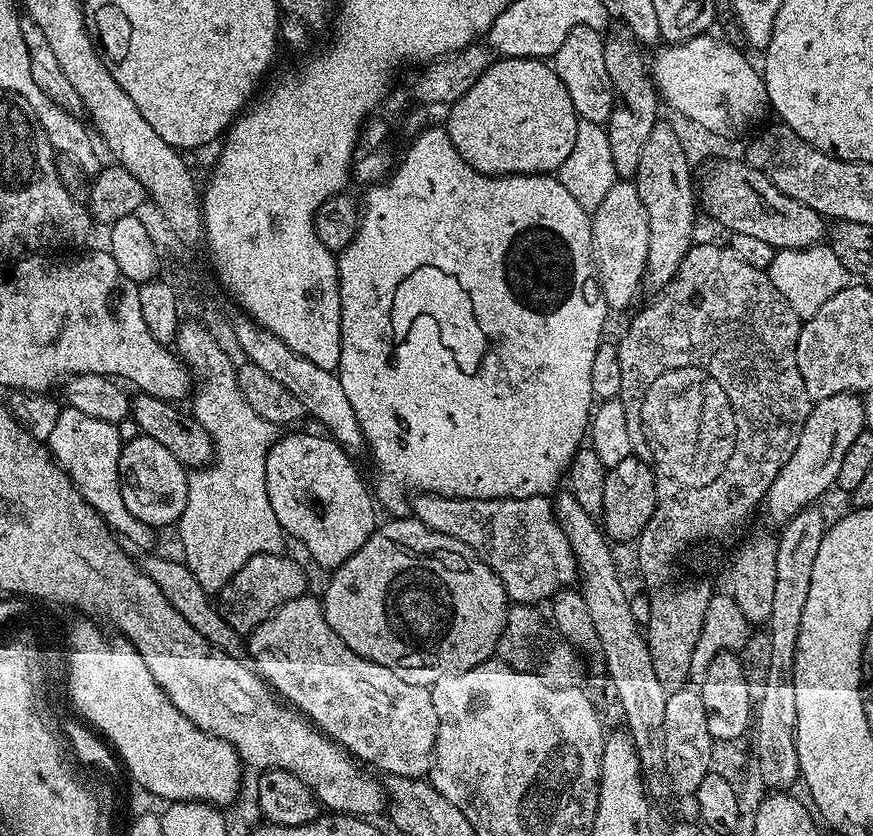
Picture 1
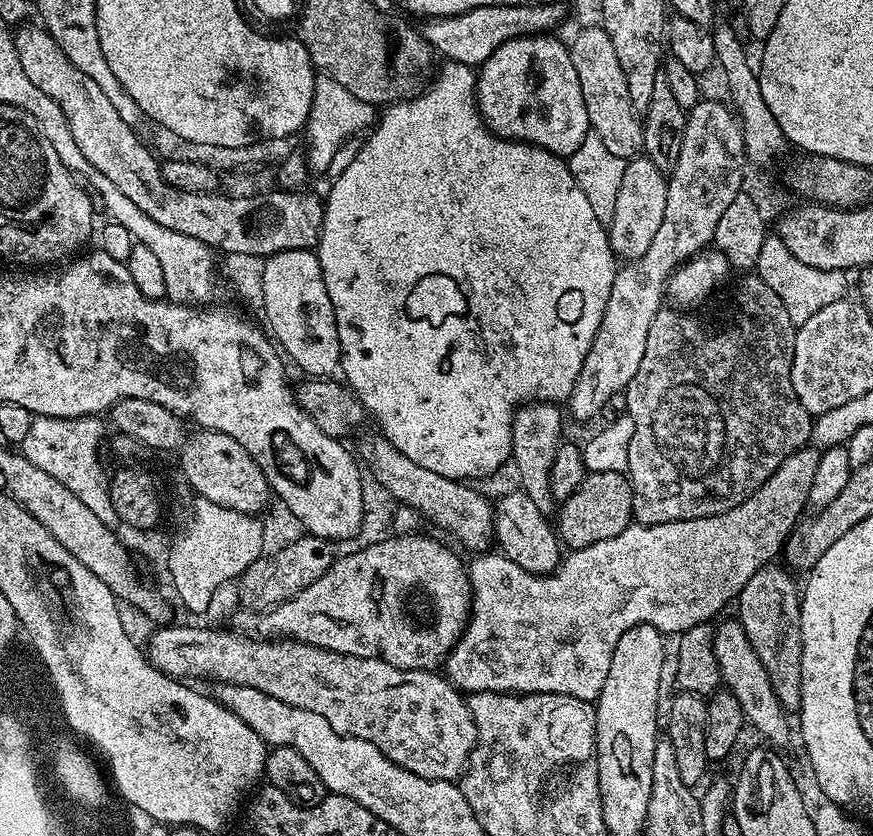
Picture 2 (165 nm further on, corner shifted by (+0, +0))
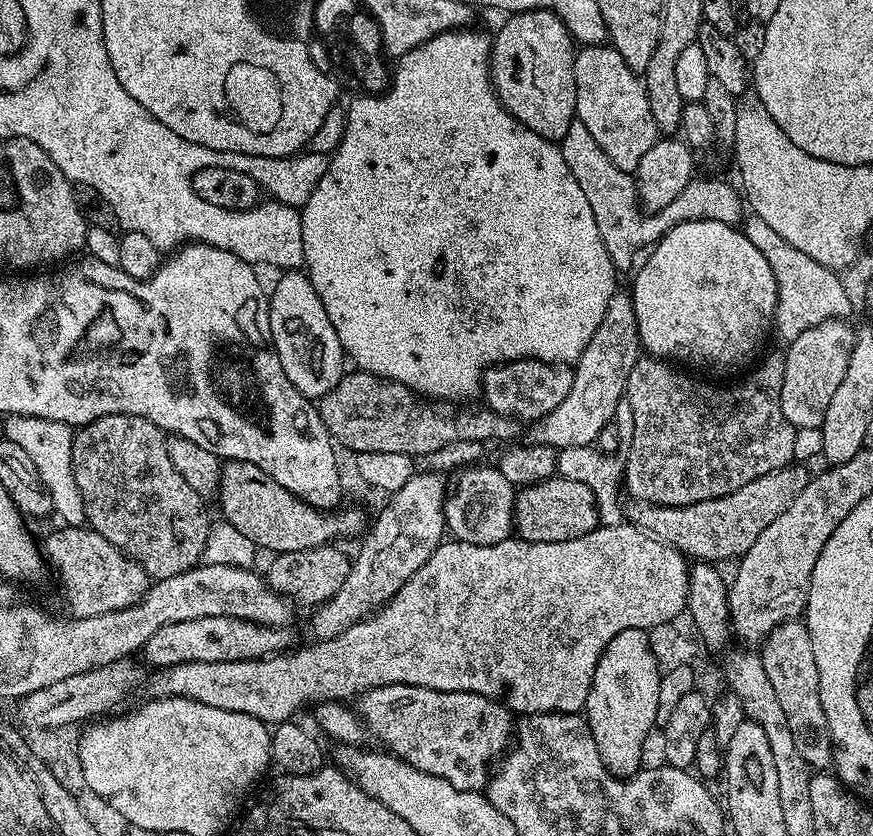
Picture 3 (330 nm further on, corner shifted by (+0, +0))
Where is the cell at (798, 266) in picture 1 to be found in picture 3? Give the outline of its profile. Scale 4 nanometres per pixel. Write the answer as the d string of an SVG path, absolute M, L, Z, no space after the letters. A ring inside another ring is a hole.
M749 215L743 221L742 231L746 234L746 238L750 238L750 242L754 242L754 247L766 257L766 262L770 262L770 270L774 270L776 283L774 328L775 331L780 331L784 342L791 342L802 334L804 328L818 326L820 321L825 319L824 292L828 292L828 300L833 308L831 311L840 318L848 316L847 312L852 308L852 300L844 296L848 288L836 277L839 275L826 274L822 262L814 262L814 258L802 254L802 250L794 250L794 246L790 246L790 242L786 242L786 238L779 236L767 222L762 222L762 218Z

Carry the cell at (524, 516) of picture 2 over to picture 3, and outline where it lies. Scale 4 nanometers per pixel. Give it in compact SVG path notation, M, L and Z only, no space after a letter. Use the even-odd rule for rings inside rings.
M499 467L468 468L456 480L456 489L447 493L444 522L447 531L462 542L490 546L509 539L514 532L517 485L506 482Z

